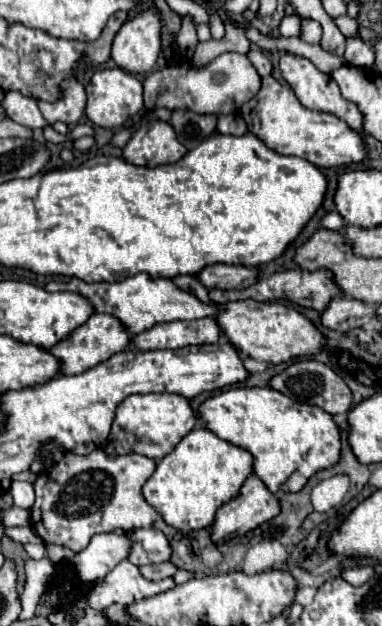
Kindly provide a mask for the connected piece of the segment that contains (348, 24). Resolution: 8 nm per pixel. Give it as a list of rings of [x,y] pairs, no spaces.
[[[350,16],[334,18],[334,22],[336,22],[336,26],[340,28],[340,32],[342,32],[344,36],[352,36],[352,34],[358,30],[358,22],[356,22],[354,18],[350,18]]]

